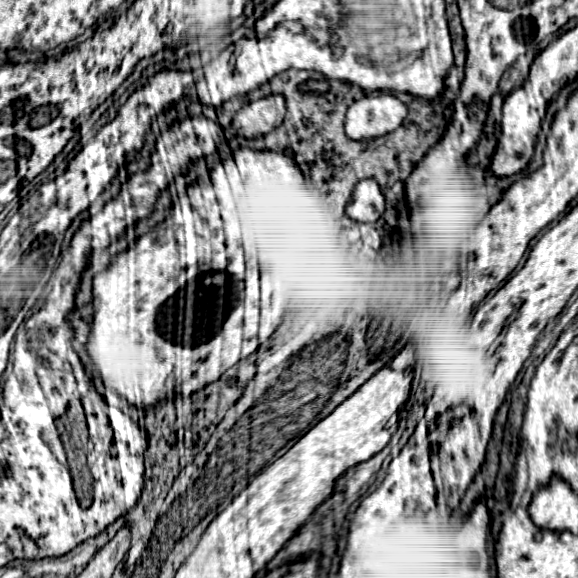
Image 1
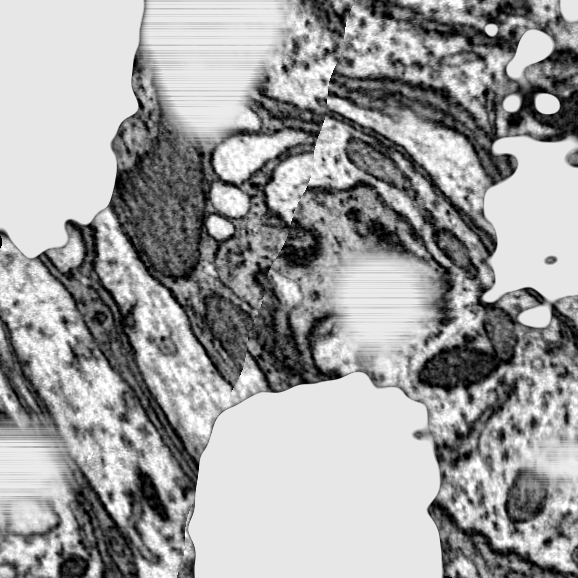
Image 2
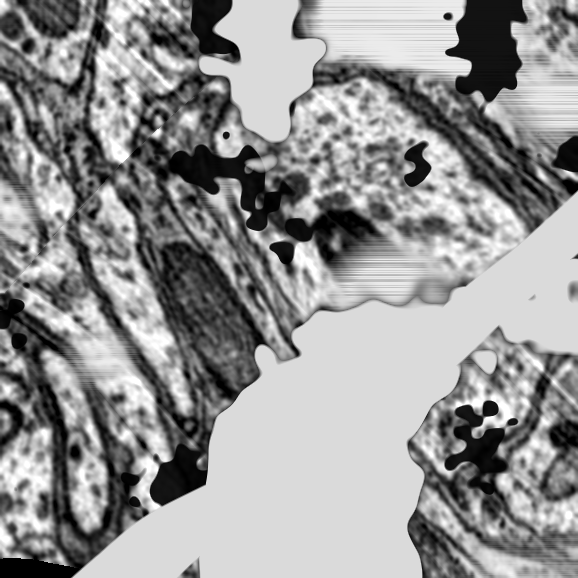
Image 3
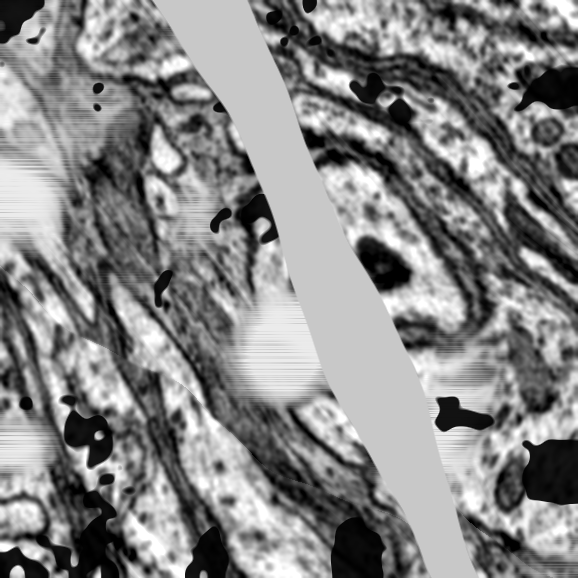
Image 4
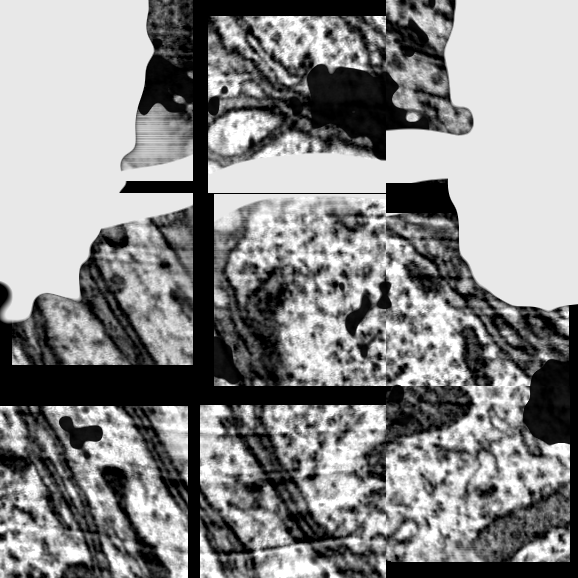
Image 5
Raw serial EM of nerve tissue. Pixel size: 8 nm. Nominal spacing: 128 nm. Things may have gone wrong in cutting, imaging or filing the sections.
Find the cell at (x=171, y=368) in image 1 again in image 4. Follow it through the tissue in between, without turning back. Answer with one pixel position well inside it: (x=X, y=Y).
(x=375, y=256)

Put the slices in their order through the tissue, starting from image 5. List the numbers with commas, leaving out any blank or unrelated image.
5, 2, 4, 1, 3

